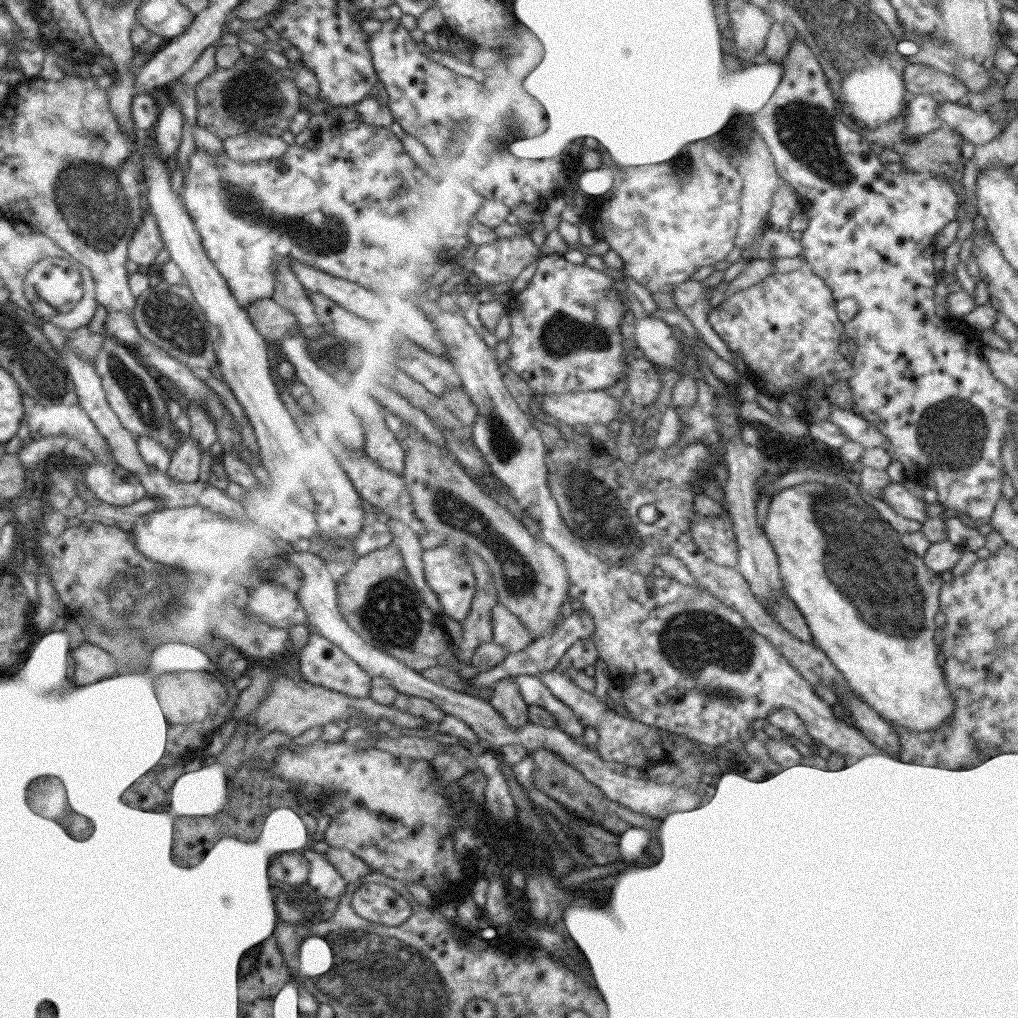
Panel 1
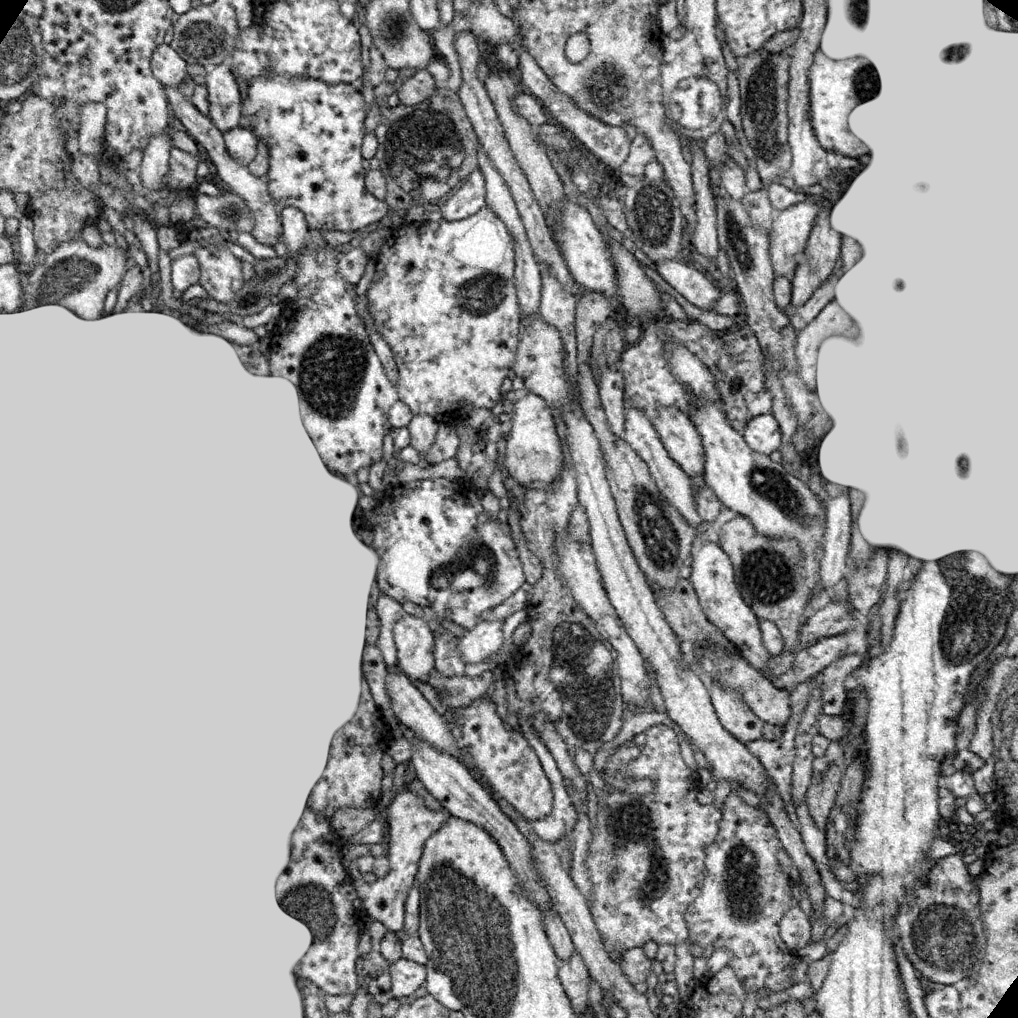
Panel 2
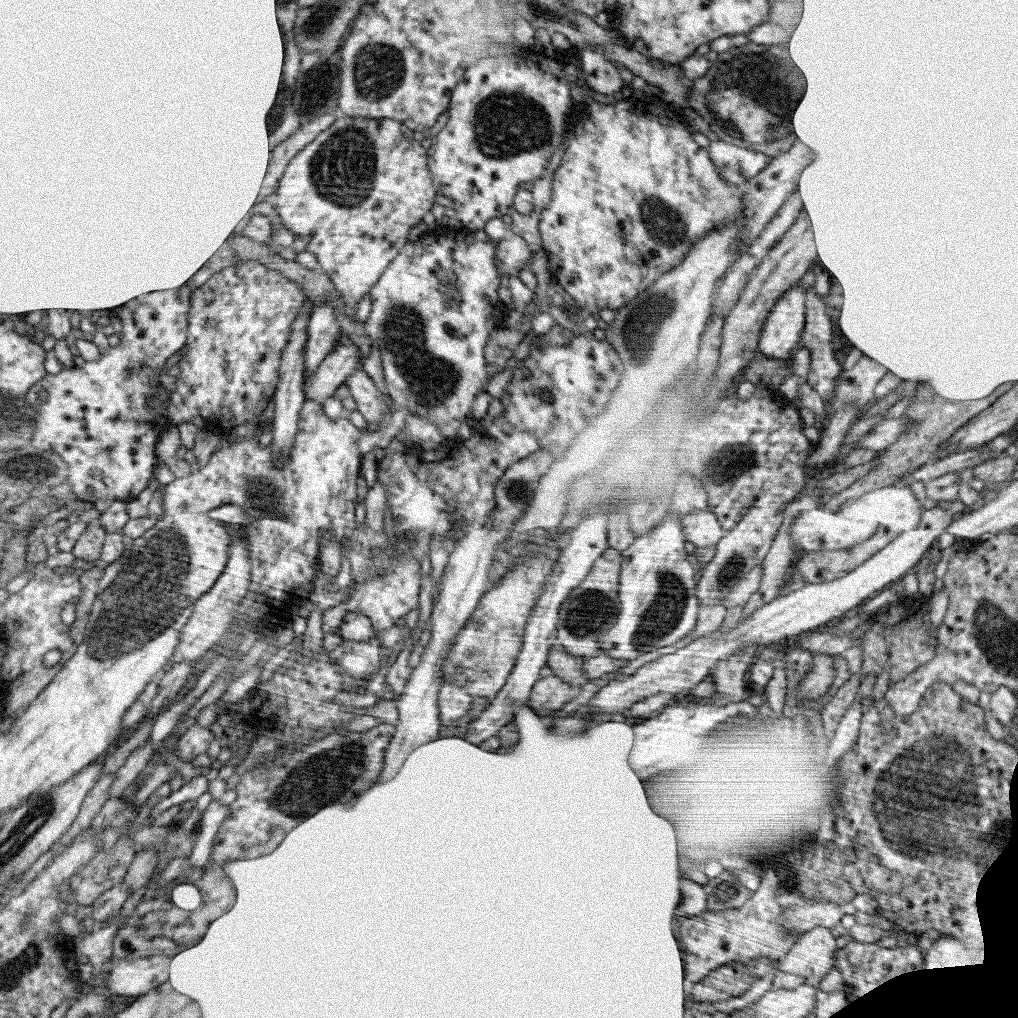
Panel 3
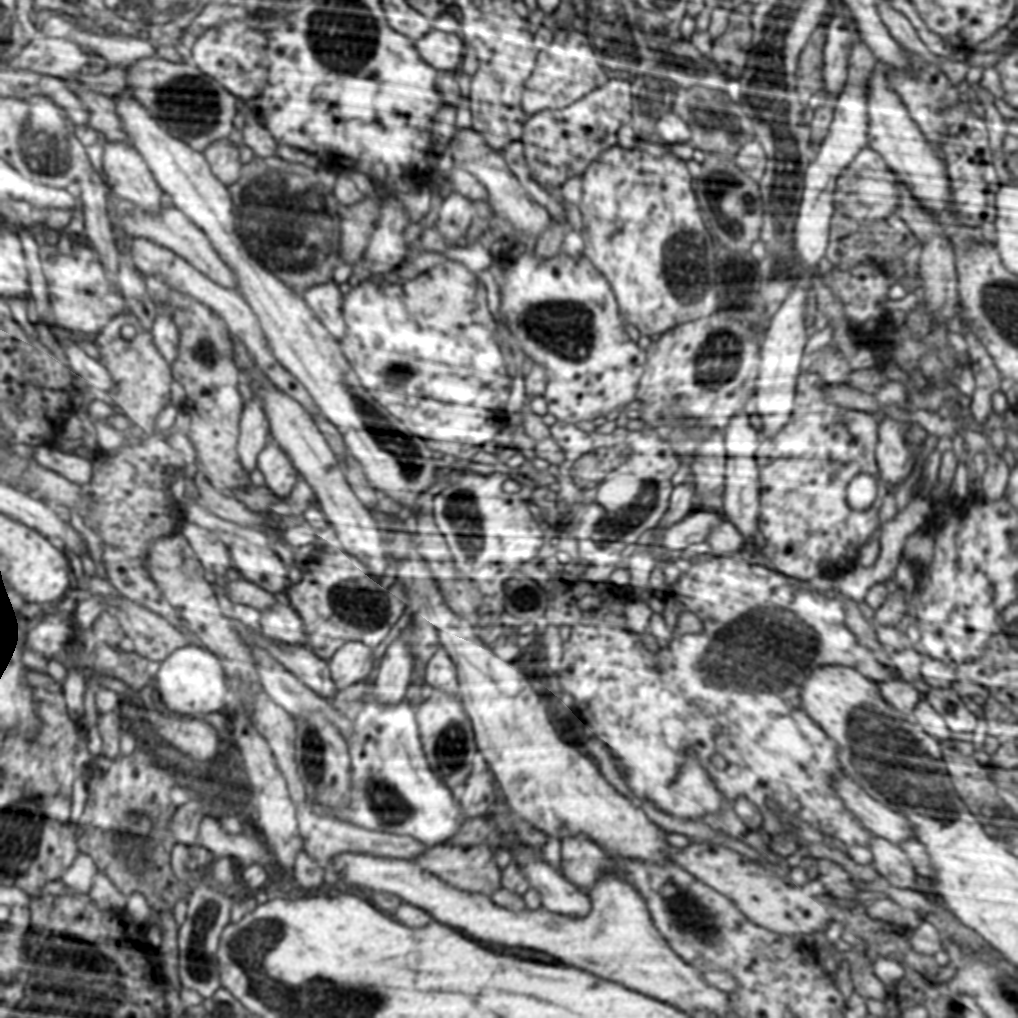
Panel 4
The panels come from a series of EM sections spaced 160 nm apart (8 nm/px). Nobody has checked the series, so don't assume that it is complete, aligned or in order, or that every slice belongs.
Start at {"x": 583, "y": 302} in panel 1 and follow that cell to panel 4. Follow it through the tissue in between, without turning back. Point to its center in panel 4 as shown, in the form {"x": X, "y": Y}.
{"x": 606, "y": 534}

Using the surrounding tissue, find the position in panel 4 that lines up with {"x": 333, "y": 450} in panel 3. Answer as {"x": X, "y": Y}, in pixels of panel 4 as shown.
{"x": 697, "y": 584}

